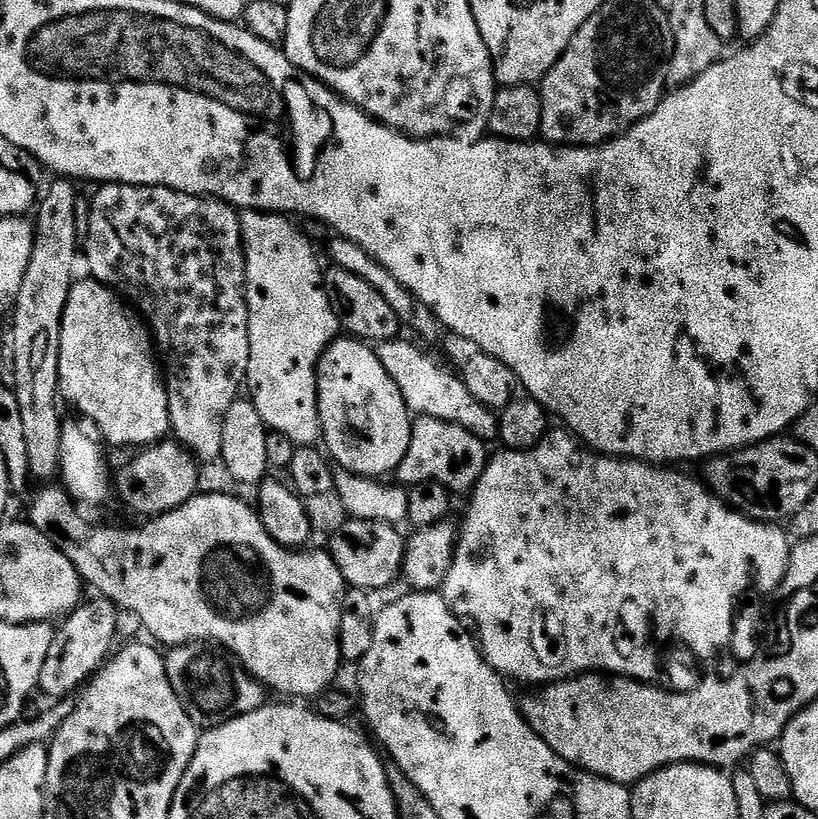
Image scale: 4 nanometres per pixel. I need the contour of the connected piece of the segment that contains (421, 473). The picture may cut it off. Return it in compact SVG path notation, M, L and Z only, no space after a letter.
M417 415L412 421L410 446L406 458L396 467L394 476L404 486L415 484L441 484L452 494L457 492L471 493L484 467L488 465L490 452L487 452L485 441L475 434L466 431L462 426L446 422L442 418Z

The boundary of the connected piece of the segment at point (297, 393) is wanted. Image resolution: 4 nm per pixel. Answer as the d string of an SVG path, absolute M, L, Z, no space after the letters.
M248 210L241 215L240 230L244 238L244 260L248 263L246 273L246 295L248 298L248 337L250 338L250 366L248 367L248 378L246 381L247 391L250 399L256 405L258 414L262 414L262 422L267 424L273 433L281 432L291 443L296 446L312 446L321 439L320 430L320 390L318 387L318 369L329 344L338 336L338 321L336 311L332 303L328 301L328 295L324 289L324 272L320 268L320 260L312 249L312 244L291 224L289 217L284 214L273 214L259 210Z

